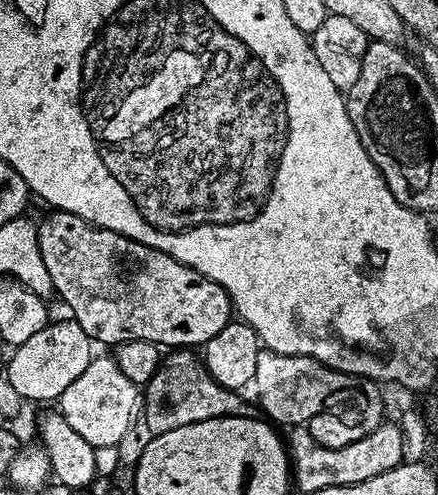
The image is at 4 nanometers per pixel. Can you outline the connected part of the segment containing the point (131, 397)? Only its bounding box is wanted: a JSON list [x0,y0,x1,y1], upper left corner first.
[60,355,139,448]

